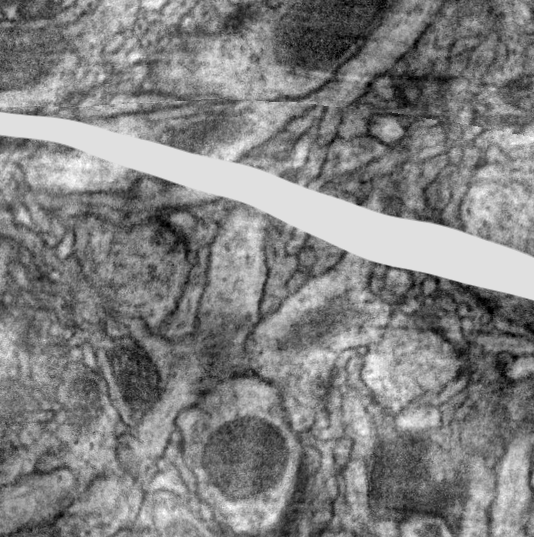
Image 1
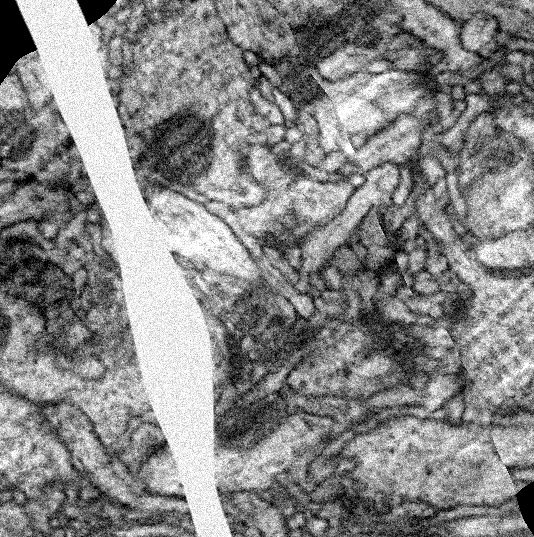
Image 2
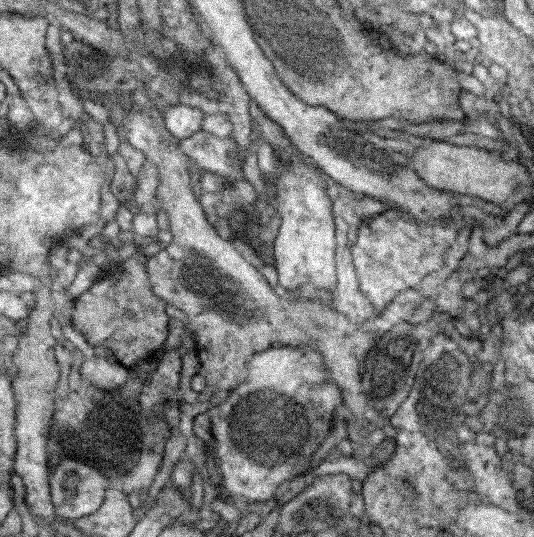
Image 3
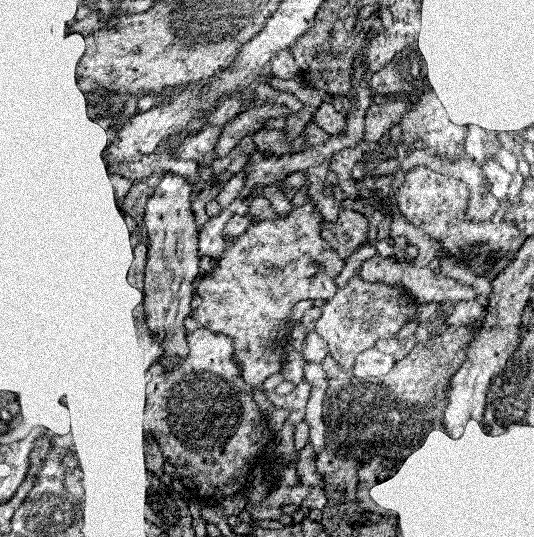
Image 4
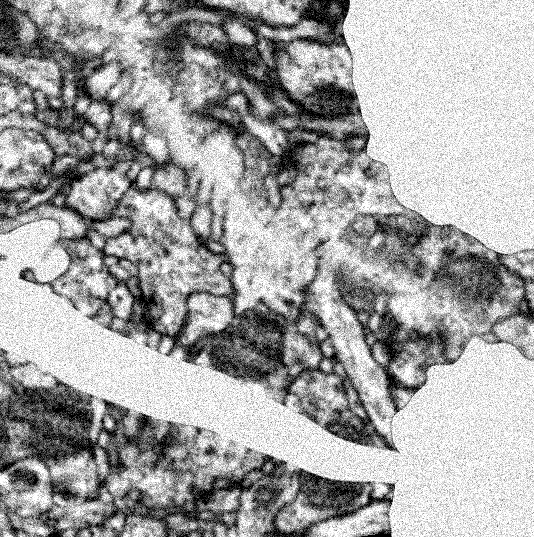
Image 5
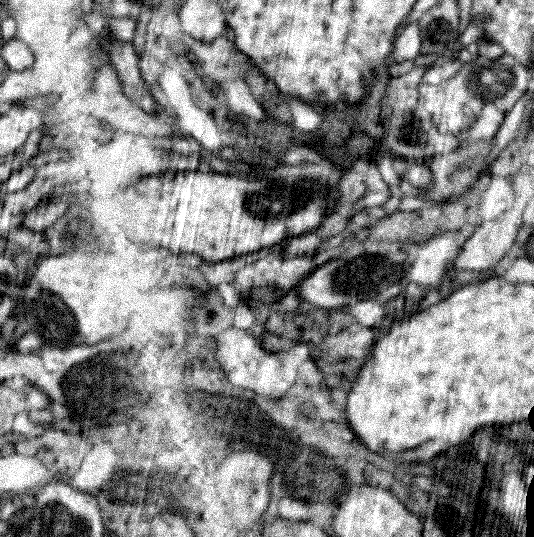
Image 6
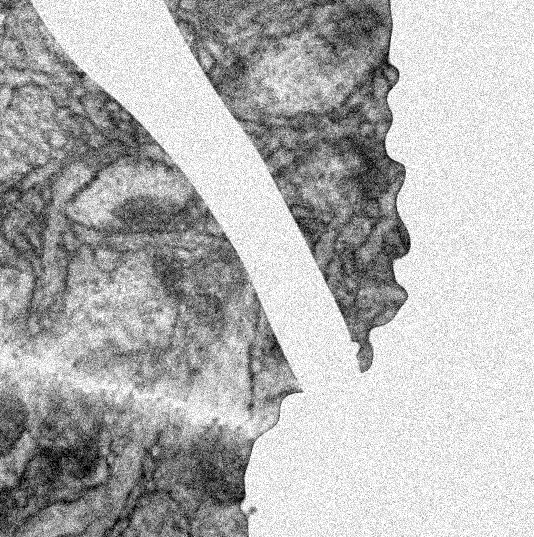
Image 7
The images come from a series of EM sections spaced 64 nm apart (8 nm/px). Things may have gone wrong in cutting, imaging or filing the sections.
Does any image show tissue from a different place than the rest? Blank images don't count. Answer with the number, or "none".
6

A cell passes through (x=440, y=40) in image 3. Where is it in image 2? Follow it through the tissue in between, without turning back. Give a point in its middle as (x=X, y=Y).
(x=268, y=520)

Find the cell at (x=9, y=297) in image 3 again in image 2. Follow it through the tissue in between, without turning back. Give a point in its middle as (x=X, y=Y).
(x=481, y=27)

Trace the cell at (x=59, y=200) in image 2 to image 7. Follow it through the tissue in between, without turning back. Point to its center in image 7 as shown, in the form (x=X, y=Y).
(x=65, y=519)

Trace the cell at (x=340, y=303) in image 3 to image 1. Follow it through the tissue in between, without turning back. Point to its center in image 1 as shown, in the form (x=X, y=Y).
(x=181, y=322)

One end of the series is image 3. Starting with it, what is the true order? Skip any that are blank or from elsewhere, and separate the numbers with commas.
3, 1, 4, 5, 7, 2

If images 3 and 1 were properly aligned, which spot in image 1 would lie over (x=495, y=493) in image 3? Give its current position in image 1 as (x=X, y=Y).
(x=14, y=470)

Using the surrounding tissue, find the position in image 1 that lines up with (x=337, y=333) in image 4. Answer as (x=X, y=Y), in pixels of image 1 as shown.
(x=382, y=381)

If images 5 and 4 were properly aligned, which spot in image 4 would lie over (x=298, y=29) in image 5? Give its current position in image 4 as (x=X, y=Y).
(x=97, y=87)

